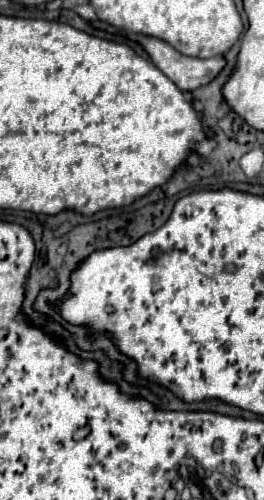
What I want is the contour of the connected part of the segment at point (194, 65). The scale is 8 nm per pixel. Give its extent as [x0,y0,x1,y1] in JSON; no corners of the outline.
[128,34,226,92]

